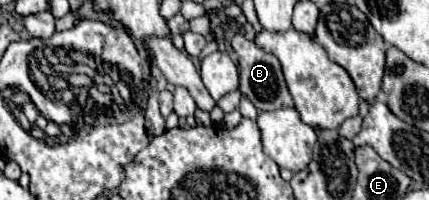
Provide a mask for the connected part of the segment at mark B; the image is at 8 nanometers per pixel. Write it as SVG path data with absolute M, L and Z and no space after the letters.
M235 33L231 39L231 47L237 55L239 61L239 91L241 95L259 109L259 111L273 111L273 109L281 109L281 107L293 107L293 99L287 91L285 79L283 79L283 71L281 71L281 63L275 55L263 51L255 41L245 39L243 33Z

